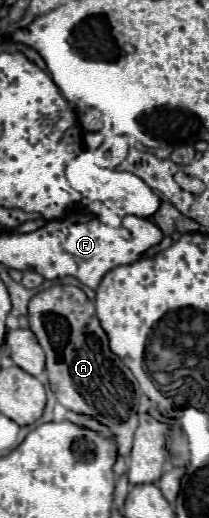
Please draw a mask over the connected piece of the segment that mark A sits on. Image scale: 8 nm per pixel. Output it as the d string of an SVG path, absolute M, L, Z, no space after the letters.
M52 285L50 289L44 289L30 299L28 323L30 323L30 331L36 335L38 343L46 353L46 373L48 373L50 389L56 395L58 403L70 411L88 415L98 423L106 425L114 435L114 443L118 445L118 455L128 457L132 449L132 435L138 427L138 411L136 405L132 403L138 403L142 391L138 387L136 377L130 373L124 361L114 357L114 353L108 349L108 337L100 327L100 321L94 311L94 303L78 287Z

